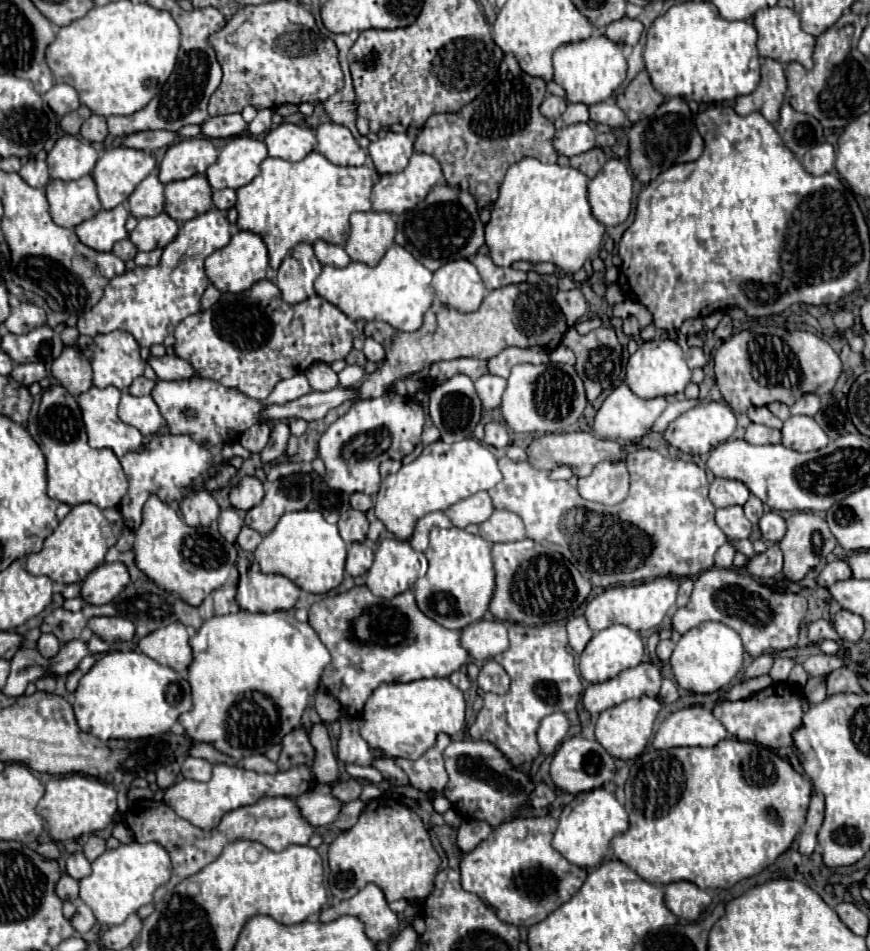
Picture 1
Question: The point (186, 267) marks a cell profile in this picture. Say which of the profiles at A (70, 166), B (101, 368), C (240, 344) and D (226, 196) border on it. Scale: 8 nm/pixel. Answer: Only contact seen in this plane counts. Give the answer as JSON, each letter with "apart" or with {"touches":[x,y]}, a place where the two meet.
{"A":"apart","B":{"touches":[114,330]},"C":{"touches":[183,319]},"D":{"touches":[218,208]}}

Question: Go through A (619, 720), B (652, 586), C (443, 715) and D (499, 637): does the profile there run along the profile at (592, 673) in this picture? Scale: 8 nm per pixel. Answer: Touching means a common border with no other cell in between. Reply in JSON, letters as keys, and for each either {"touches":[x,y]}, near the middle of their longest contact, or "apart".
{"A":"apart","B":{"touches":[614,624]},"C":"apart","D":"apart"}

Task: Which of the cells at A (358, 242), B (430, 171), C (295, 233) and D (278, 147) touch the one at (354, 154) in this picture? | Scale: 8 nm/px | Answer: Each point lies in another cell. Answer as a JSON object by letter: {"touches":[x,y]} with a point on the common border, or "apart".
{"A":"apart","B":"apart","C":{"touches":[338,164]},"D":{"touches":[315,139]}}

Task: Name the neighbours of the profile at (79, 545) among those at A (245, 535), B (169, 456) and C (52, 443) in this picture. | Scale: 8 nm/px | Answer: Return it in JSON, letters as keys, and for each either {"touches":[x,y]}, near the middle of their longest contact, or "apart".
{"A":"apart","B":{"touches":[121,515]},"C":{"touches":[94,504]}}

